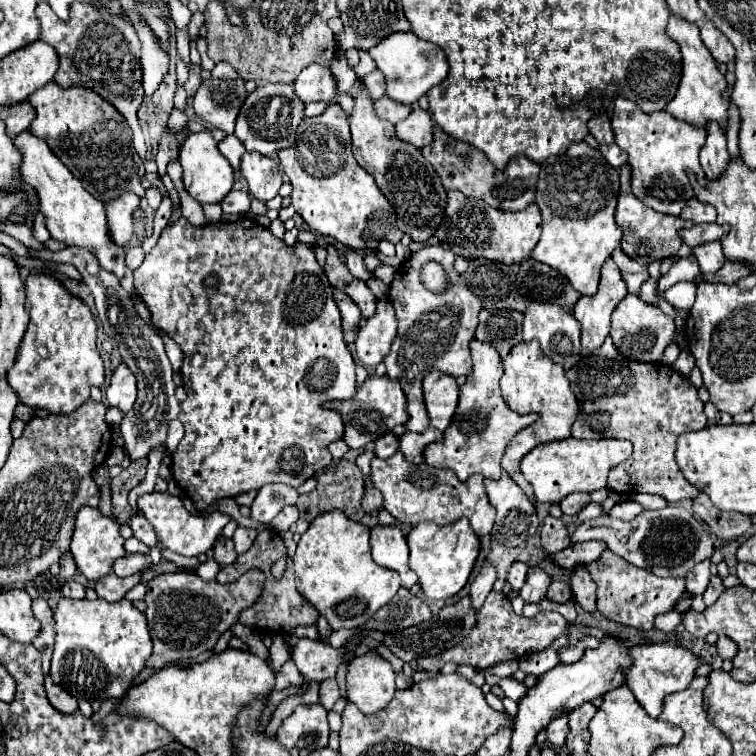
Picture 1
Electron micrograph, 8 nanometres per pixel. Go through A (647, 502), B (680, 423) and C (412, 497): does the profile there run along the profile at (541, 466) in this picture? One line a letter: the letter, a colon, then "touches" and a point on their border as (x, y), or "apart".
A: apart
B: touches (604, 438)
C: apart

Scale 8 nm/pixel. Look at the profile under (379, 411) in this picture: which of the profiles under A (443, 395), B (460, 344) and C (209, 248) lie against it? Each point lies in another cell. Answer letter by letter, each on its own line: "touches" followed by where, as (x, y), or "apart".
A: apart
B: touches (403, 394)
C: touches (341, 399)

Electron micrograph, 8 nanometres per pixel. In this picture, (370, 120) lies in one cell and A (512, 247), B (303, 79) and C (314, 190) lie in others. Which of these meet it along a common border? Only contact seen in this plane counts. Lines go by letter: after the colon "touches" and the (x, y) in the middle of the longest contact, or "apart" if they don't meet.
A: touches (443, 212)
B: touches (352, 105)
C: touches (372, 177)

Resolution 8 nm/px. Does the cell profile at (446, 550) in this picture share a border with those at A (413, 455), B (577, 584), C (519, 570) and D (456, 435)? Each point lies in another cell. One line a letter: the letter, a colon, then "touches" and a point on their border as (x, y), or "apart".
A: apart
B: apart
C: apart
D: apart

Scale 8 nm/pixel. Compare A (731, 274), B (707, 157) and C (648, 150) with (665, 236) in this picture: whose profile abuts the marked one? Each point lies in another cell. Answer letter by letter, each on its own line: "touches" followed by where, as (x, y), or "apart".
A: apart
B: apart
C: touches (641, 200)

